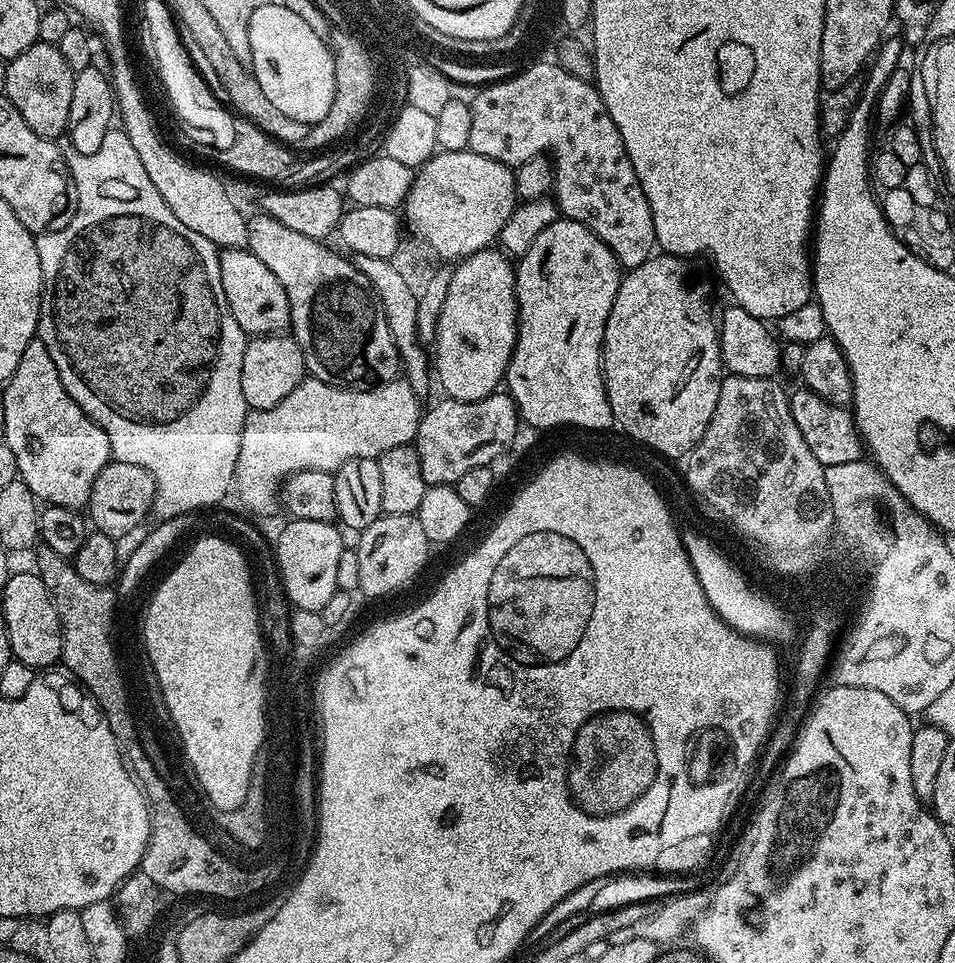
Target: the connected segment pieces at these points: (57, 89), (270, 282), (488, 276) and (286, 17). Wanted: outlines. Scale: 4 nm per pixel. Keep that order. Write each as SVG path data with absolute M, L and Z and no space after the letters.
M34 43L30 50L7 61L4 72L4 92L7 103L12 104L22 114L22 122L42 138L53 142L59 141L68 131L70 102L74 95L76 73L66 66L59 47L55 44Z
M247 247L223 249L220 252L220 269L222 290L226 294L230 314L234 314L234 322L238 322L249 337L274 336L291 325L290 302L286 298L286 290L282 290L282 282L278 282L278 278L274 278L269 268Z
M491 247L483 248L473 256L465 256L450 273L449 288L446 290L441 316L438 318L434 341L434 376L438 384L444 387L445 397L474 402L491 396L505 383L508 375L508 363L516 345L518 323L516 270L513 261L505 256L503 251Z
M262 5L247 16L246 33L253 73L275 109L309 126L326 118L336 89L334 58L314 30L283 6Z

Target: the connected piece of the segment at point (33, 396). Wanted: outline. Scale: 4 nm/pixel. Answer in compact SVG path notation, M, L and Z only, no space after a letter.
M34 338L22 353L22 362L14 370L14 374L3 385L4 388L4 436L3 443L14 450L14 458L18 461L19 479L30 486L37 501L45 505L53 504L59 508L80 510L88 503L88 495L97 474L112 460L110 438L106 438L106 430L95 424L92 419L66 394L66 386L62 386L62 378L58 378L58 366L54 366L54 358L50 358L50 350Z

